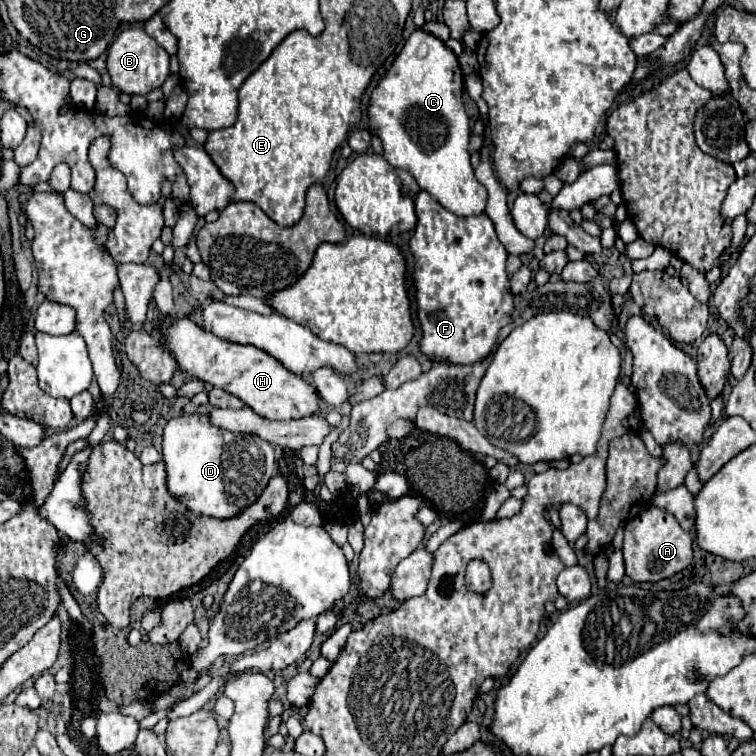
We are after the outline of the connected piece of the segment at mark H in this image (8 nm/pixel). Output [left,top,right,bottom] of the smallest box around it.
[157,319,319,419]

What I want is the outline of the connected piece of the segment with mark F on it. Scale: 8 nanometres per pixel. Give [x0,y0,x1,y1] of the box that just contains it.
[411,191,513,365]

